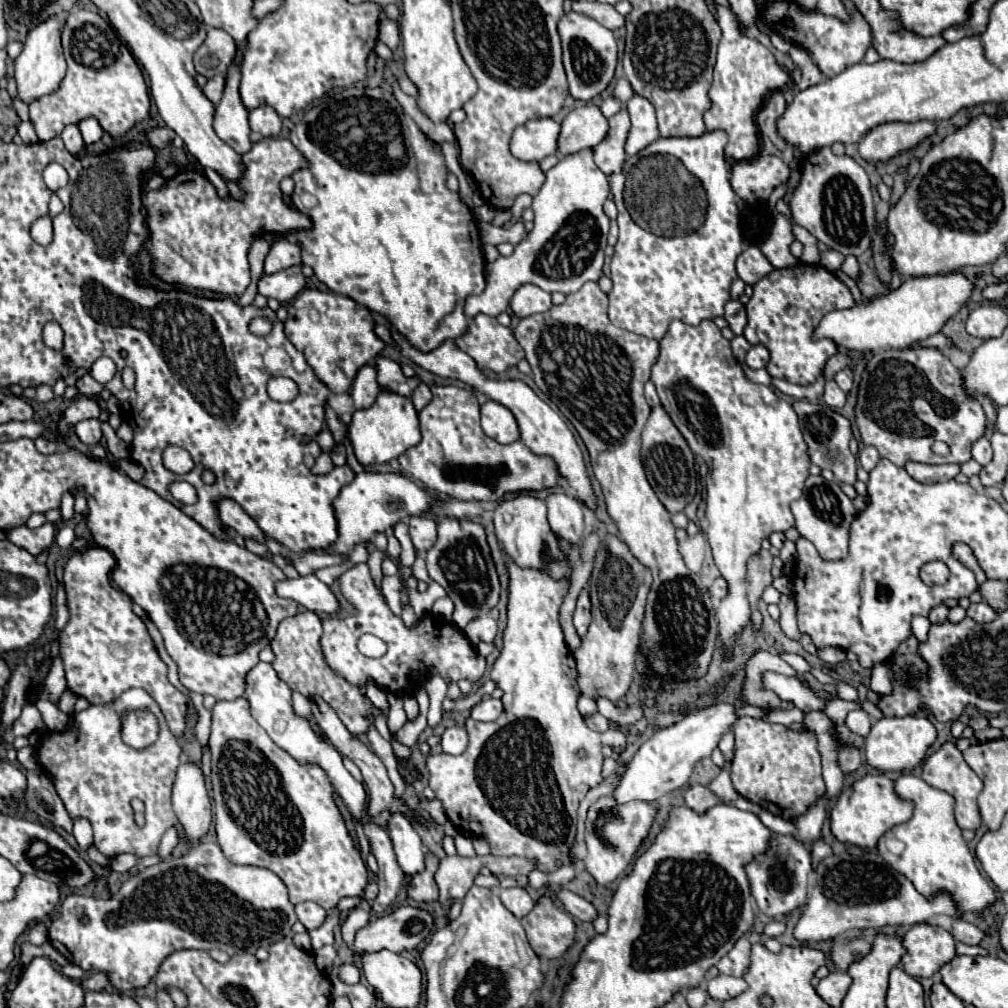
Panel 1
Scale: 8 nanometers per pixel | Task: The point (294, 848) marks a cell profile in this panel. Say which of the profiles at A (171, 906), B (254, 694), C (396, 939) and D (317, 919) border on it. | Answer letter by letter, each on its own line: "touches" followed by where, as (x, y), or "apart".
A: touches (258, 867)
B: touches (284, 750)
C: apart
D: touches (312, 901)

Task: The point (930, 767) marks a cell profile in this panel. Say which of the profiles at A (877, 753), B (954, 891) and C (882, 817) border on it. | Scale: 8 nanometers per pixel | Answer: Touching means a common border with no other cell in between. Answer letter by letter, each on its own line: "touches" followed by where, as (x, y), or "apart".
A: touches (923, 759)
B: touches (946, 793)
C: apart

